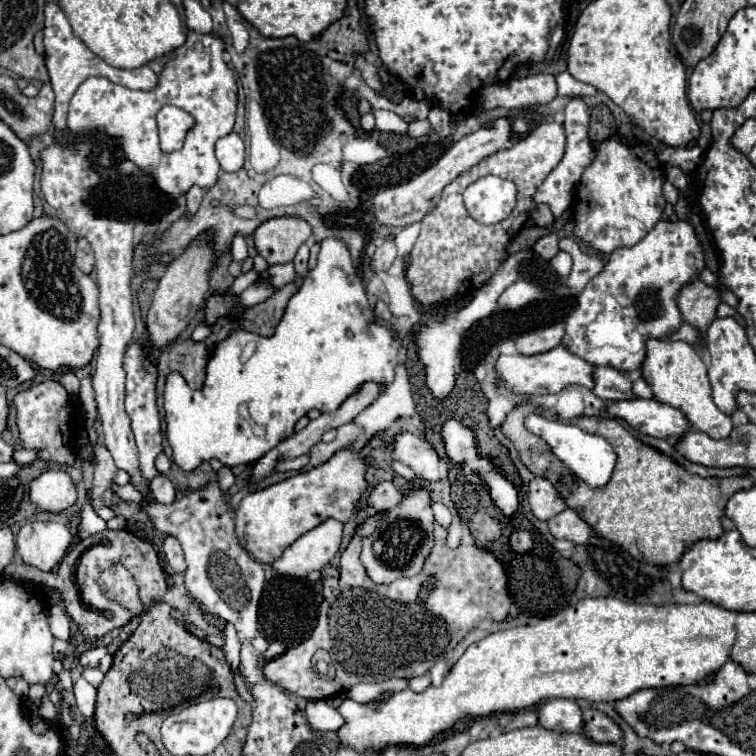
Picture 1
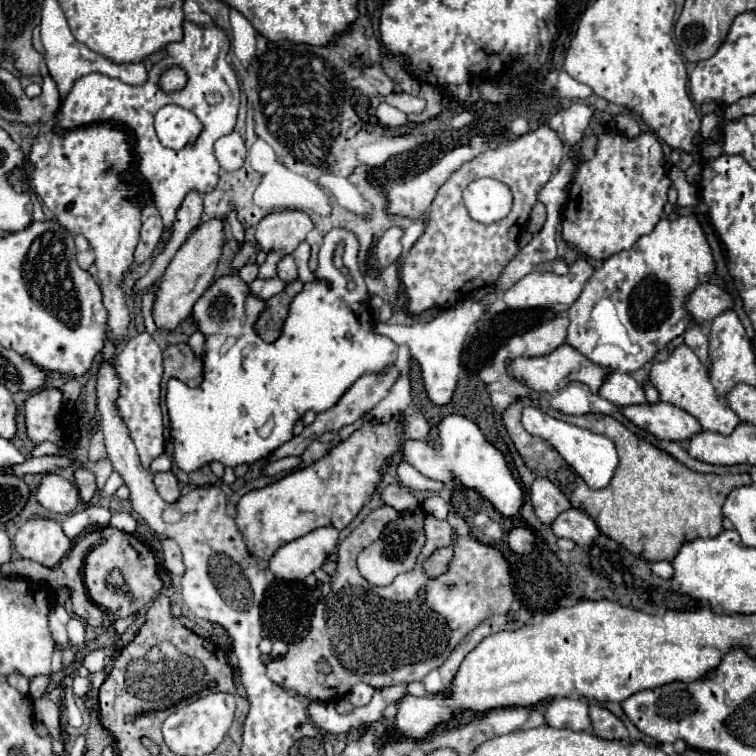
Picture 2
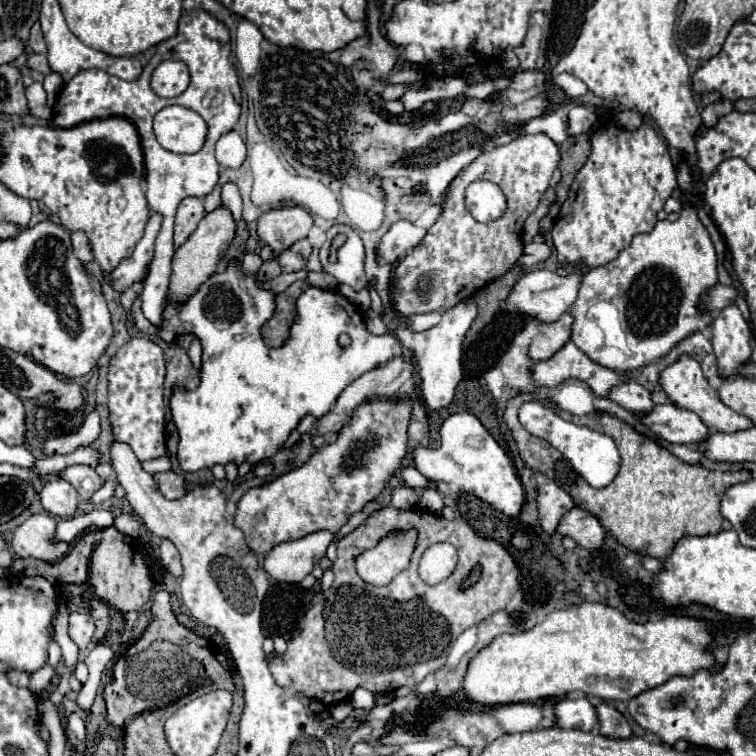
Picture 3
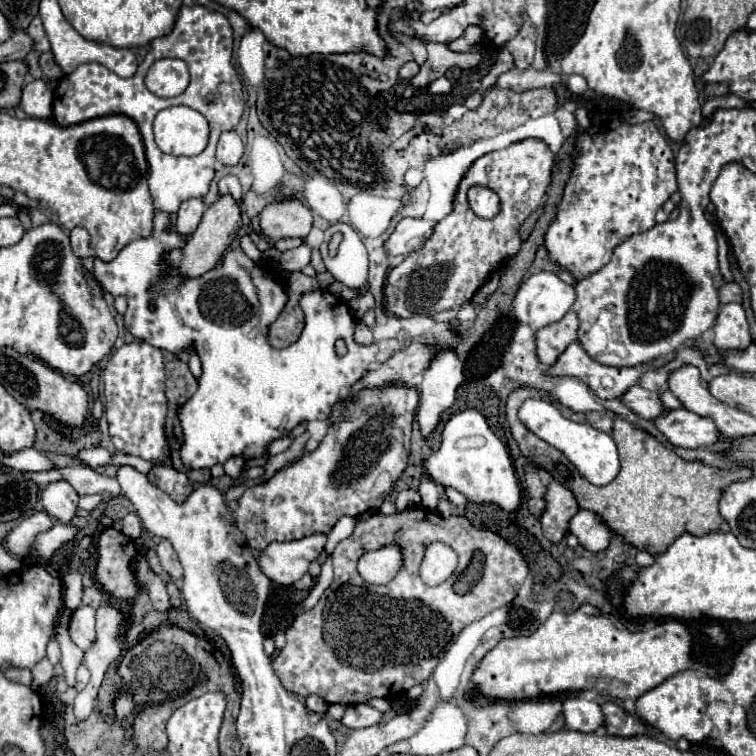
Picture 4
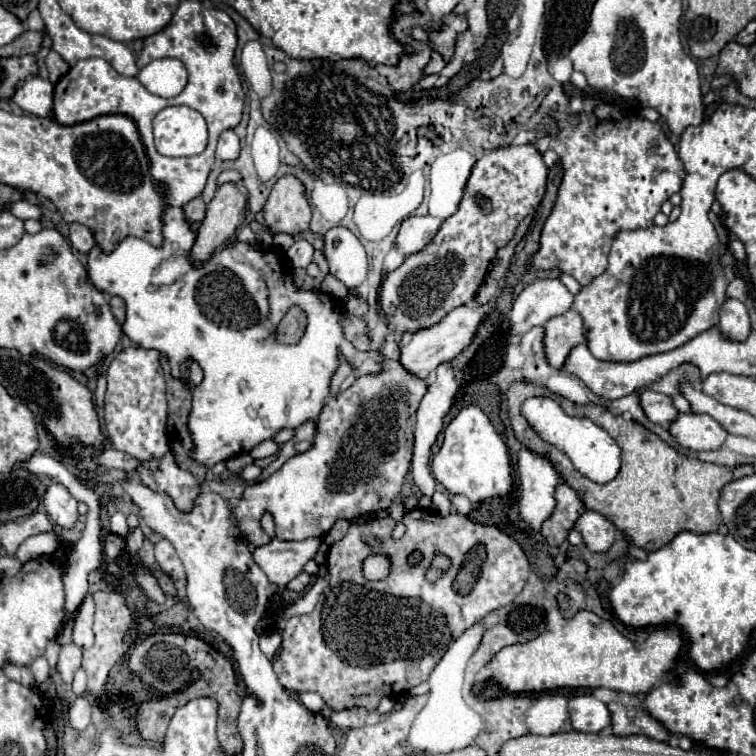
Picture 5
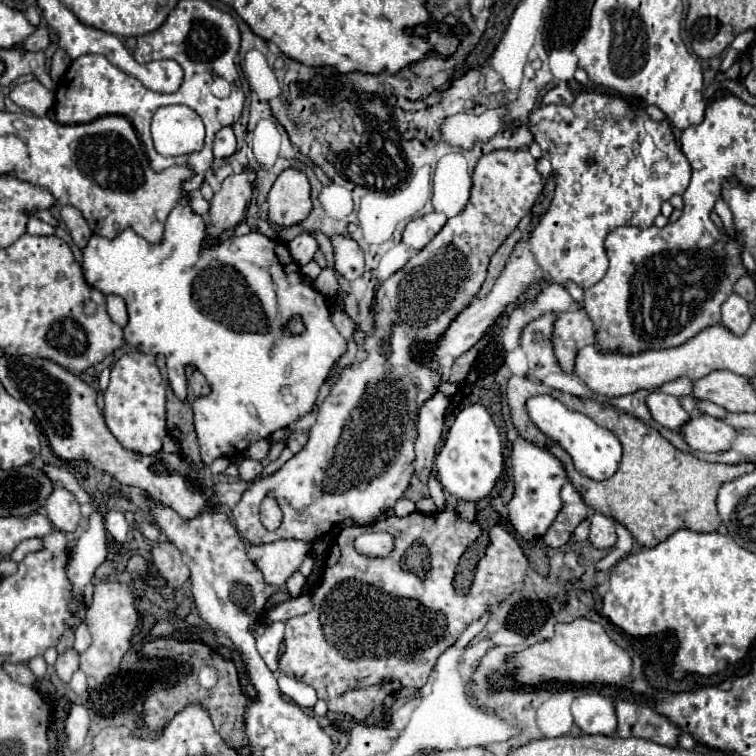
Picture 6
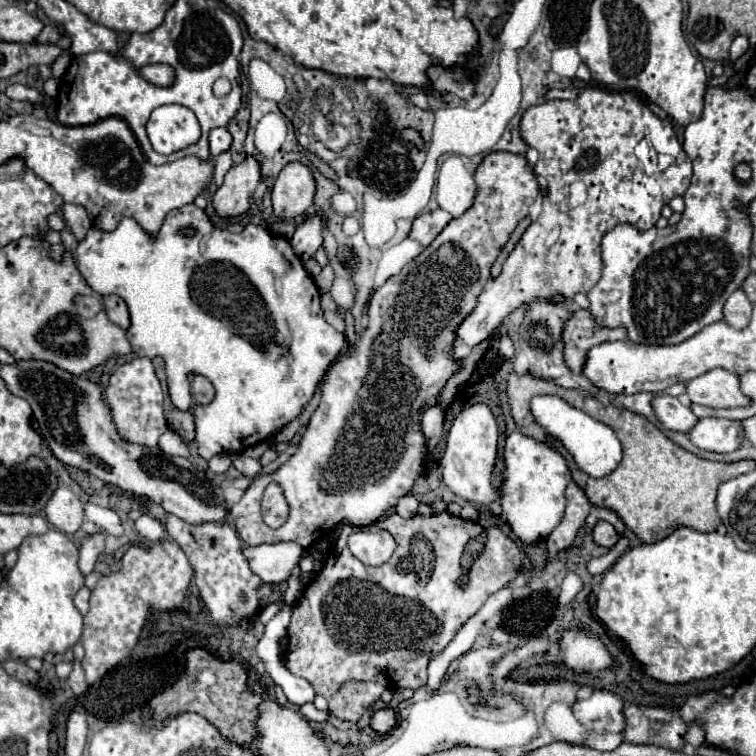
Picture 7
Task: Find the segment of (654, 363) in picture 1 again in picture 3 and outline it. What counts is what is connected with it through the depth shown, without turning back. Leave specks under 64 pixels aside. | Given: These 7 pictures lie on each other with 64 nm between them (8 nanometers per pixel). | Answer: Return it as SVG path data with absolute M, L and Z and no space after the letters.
M682 354L674 364L666 366L662 372L660 372L660 388L666 392L666 396L678 404L680 408L686 408L686 410L692 410L694 414L700 416L700 420L712 430L712 432L738 432L738 430L744 430L744 428L752 428L754 424L740 416L738 412L734 412L732 408L728 408L718 396L716 396L716 390L710 386L710 382L704 378L702 374L702 368L700 364L688 356L688 354Z

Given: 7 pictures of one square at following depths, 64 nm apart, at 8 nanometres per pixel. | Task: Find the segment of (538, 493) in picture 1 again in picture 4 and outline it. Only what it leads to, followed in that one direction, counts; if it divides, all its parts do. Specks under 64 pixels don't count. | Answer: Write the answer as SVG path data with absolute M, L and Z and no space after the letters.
M550 482L544 492L546 508L542 512L544 536L552 542L560 542L566 536L568 520L578 512L576 498L560 482Z

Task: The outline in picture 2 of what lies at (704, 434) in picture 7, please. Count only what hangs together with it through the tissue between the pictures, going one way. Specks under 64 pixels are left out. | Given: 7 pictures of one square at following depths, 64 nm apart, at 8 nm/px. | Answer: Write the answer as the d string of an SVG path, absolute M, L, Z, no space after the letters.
M664 402L632 404L632 406L620 408L620 412L632 424L654 434L658 440L686 442L696 432L702 430L694 416L690 416L688 412L684 412L672 404L664 404Z

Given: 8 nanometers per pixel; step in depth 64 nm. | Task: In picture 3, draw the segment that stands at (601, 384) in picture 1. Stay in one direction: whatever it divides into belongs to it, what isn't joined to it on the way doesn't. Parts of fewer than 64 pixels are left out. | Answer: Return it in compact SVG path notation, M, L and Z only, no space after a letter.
M628 380L626 384L618 384L614 386L610 392L608 392L608 398L616 404L620 404L622 408L634 412L634 414L642 414L642 412L650 412L654 408L652 400L650 400L650 392L634 382L634 380Z

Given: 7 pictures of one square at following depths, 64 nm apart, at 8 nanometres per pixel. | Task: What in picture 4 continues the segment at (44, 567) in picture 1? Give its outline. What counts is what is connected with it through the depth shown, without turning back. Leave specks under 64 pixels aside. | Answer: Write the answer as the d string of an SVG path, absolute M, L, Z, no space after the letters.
M34 512L26 520L22 520L16 528L12 528L12 532L6 536L8 550L16 558L28 556L36 546L36 536L40 532L50 530L52 526L54 526L54 518L48 512Z

